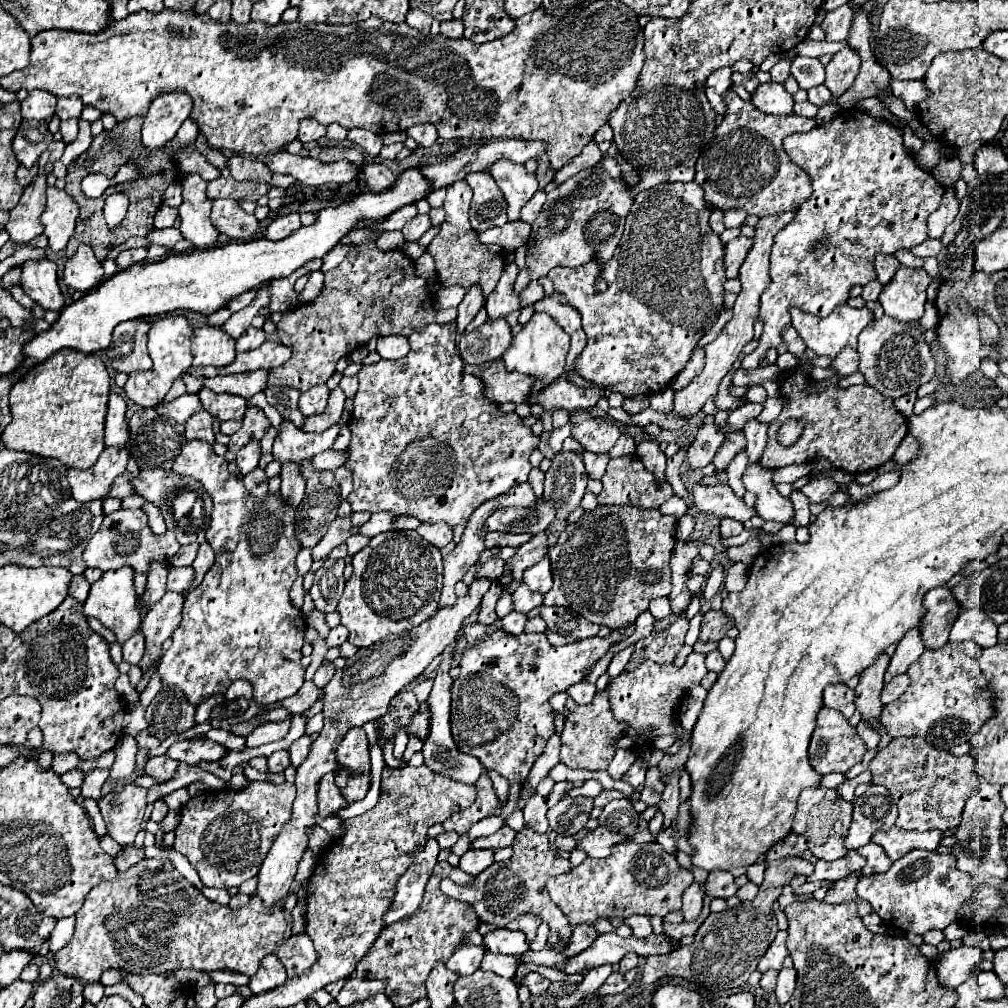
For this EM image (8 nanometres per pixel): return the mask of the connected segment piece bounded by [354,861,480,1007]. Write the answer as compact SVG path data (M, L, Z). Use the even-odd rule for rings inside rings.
M446 861L436 863L432 877L426 885L424 901L418 911L408 919L386 925L376 943L372 945L372 953L366 953L364 961L360 961L360 965L356 967L356 977L384 981L384 993L396 1007L408 1007L412 1001L424 997L424 981L434 969L436 961L448 961L448 957L452 957L452 953L464 943L464 937L472 931L478 931L480 919L476 917L472 905L456 899L444 899L444 895L440 893L438 883L444 877L450 877L458 885L470 885L474 881L474 877L464 873L460 867L450 867Z

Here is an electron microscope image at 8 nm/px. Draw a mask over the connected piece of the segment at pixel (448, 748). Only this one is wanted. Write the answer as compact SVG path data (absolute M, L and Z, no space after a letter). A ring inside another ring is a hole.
M446 647L444 649L444 659L438 667L438 673L434 677L434 687L430 691L430 697L428 697L428 707L430 707L430 729L428 729L428 737L424 741L424 747L422 747L422 753L424 753L424 765L428 769L432 769L434 773L442 773L444 777L452 777L452 781L462 781L466 785L474 785L480 775L484 773L484 767L480 765L480 761L468 753L462 753L452 735L450 735L450 687L452 687L452 677L448 675L448 669L450 669L450 661L452 661L452 649L454 647Z

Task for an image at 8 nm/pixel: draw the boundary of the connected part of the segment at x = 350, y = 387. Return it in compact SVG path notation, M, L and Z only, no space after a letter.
M354 375L354 377L342 377L340 389L344 391L344 395L346 395L348 399L354 399L354 393L356 393L356 389L358 389L358 377L356 377L356 375Z

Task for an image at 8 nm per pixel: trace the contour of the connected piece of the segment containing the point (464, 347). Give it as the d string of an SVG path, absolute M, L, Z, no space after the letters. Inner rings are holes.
M506 319L486 321L472 333L462 333L458 339L460 357L468 365L482 365L500 359L512 343L510 325Z

